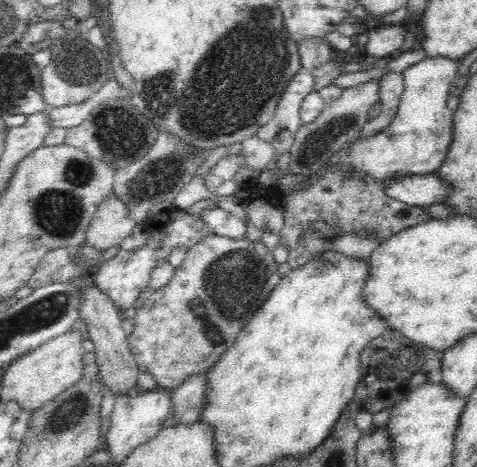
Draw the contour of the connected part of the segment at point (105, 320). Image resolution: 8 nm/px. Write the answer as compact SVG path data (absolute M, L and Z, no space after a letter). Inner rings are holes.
M88 288L81 298L79 320L86 321L89 338L93 340L101 384L111 390L115 396L133 393L132 389L136 387L138 380L138 365L131 353L127 334L122 329L121 319L112 299L98 288Z

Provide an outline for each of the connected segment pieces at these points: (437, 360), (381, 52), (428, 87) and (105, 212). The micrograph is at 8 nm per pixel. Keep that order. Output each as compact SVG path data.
M388 328L382 336L371 340L360 357L360 380L352 404L356 410L374 415L386 406L404 398L408 391L424 382L441 382L442 352L420 342L412 342L398 330Z
M388 24L380 26L377 30L370 31L368 41L364 44L365 56L376 58L388 56L402 46L407 31L408 29L404 24Z
M430 56L426 59L405 68L402 71L405 84L399 107L394 120L376 138L352 139L344 149L328 162L326 166L352 167L352 171L366 173L380 185L389 179L437 172L443 166L452 144L453 136L453 110L448 108L447 96L456 83L459 58L446 58L445 56Z
M114 192L98 206L94 219L86 231L85 242L94 248L112 248L132 234L138 222L130 217L128 207Z

